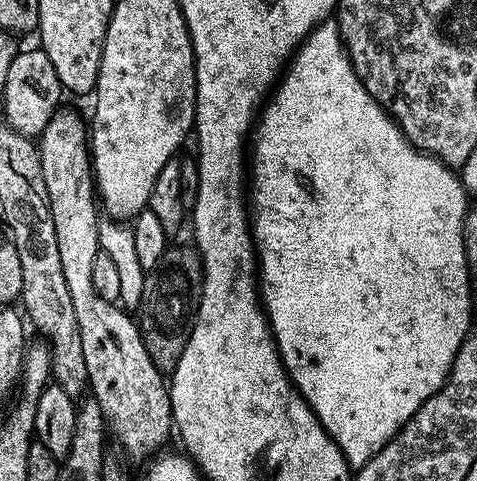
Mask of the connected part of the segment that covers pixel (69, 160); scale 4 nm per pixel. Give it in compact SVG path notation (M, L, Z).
M57 110L51 121L47 121L39 137L39 150L51 216L55 221L60 264L83 341L88 390L99 409L103 409L108 430L121 438L120 450L130 460L148 460L160 443L168 441L169 431L171 435L174 430L169 384L155 361L151 361L151 353L147 353L136 318L126 308L99 297L95 289L93 274L99 250L99 196L95 190L91 141L87 136L86 120L84 123L75 112L65 110Z

